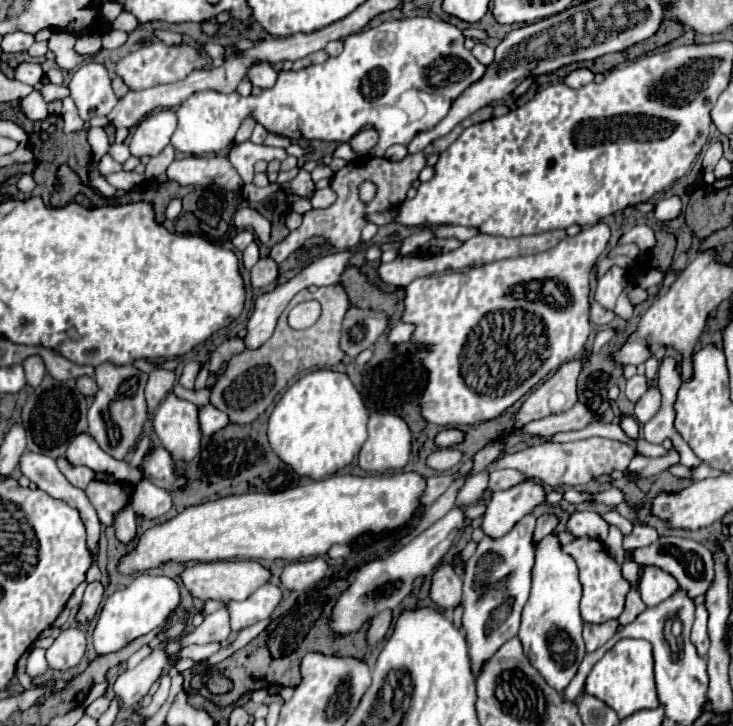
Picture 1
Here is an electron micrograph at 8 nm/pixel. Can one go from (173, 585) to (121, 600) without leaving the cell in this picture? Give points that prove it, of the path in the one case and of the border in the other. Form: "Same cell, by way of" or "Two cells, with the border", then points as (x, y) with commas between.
Same cell, by way of (136, 595)

